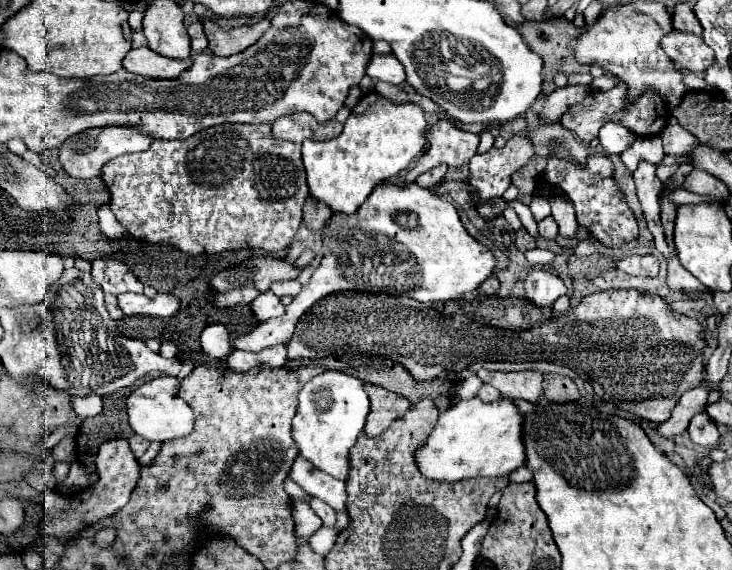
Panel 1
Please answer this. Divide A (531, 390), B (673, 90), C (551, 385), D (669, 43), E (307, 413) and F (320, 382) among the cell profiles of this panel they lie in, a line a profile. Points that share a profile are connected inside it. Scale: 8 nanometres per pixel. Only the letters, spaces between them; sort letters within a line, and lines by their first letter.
A
B
C
D
E F

